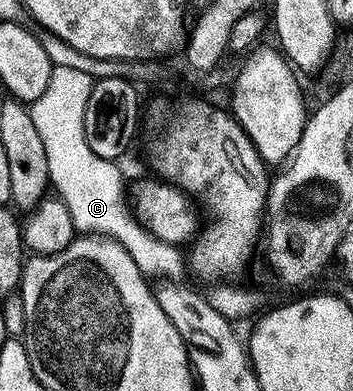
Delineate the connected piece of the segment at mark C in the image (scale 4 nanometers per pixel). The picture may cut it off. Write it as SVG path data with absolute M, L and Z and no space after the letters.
M56 64L46 91L29 107L47 155L50 186L69 209L76 232L113 239L133 257L137 269L145 277L178 280L187 267L180 246L153 239L150 231L131 214L119 165L114 160L98 157L89 148L85 139L84 113L94 78L83 70L72 64Z

